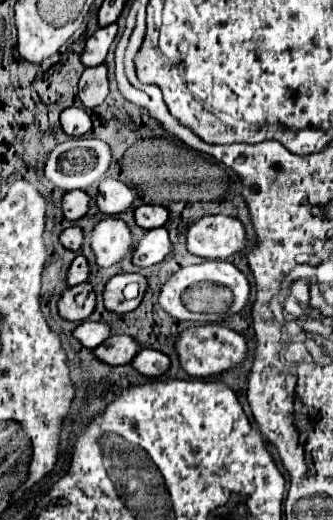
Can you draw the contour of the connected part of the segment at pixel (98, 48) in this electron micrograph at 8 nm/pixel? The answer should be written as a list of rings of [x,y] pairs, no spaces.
[[[109,24],[105,28],[99,28],[95,34],[91,34],[85,42],[85,48],[81,52],[81,64],[85,68],[89,66],[99,66],[103,64],[107,52],[109,52],[109,46],[113,42],[117,34],[117,24]]]

